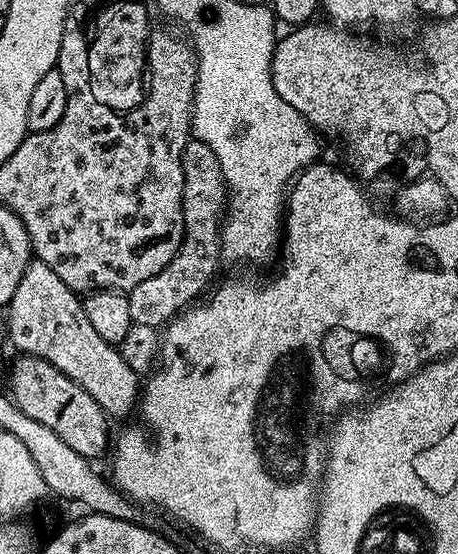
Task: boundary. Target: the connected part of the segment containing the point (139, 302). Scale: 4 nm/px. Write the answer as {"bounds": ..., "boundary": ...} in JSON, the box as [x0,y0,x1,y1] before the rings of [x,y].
{"bounds":[128,140,228,327],"boundary":[[[191,140],[184,148],[182,163],[184,164],[182,243],[176,256],[172,256],[172,260],[159,274],[148,276],[148,280],[136,284],[136,288],[129,290],[128,312],[132,312],[135,326],[165,327],[170,319],[181,314],[211,285],[210,277],[217,272],[218,262],[220,263],[222,258],[222,223],[228,205],[228,191],[220,168],[220,160],[216,160],[216,152],[212,152],[208,144]]]}

